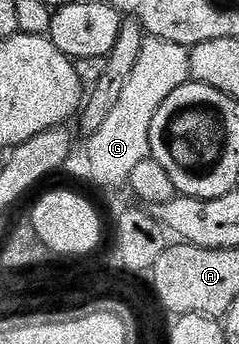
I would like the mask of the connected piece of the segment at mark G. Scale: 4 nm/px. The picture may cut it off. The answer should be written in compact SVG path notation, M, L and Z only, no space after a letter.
M147 35L140 59L132 68L126 85L104 125L86 142L86 158L93 180L106 188L125 187L132 171L150 155L152 119L160 104L188 81L191 81L190 50L171 41Z

